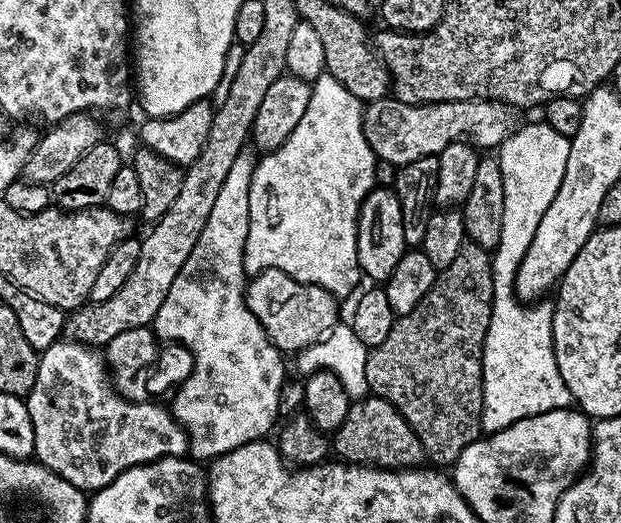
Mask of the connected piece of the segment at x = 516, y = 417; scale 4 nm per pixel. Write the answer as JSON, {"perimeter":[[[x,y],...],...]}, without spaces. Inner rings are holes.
{"perimeter":[[[539,123],[540,125],[521,124],[514,135],[510,135],[510,139],[506,139],[504,144],[499,146],[498,160],[502,167],[502,183],[506,191],[506,211],[502,211],[502,239],[496,245],[492,253],[492,286],[494,287],[494,295],[492,296],[492,314],[490,315],[490,327],[486,331],[486,339],[484,340],[484,350],[482,351],[482,391],[484,392],[484,406],[482,407],[482,415],[480,416],[480,428],[485,434],[497,433],[506,427],[510,427],[514,423],[518,423],[527,417],[533,417],[539,413],[545,413],[551,409],[567,409],[573,404],[570,391],[566,387],[566,383],[562,379],[562,375],[558,371],[558,363],[554,355],[554,347],[552,346],[552,310],[553,302],[548,299],[541,300],[539,303],[525,303],[516,296],[516,276],[518,275],[518,267],[522,263],[522,259],[526,255],[526,251],[530,247],[530,243],[534,239],[534,231],[538,231],[538,219],[542,219],[542,215],[546,211],[546,207],[550,207],[550,203],[554,203],[554,195],[558,195],[558,187],[562,187],[562,175],[566,175],[566,159],[570,159],[570,140],[569,138],[558,135],[558,131],[554,131],[554,127],[550,127],[547,123]]]}

